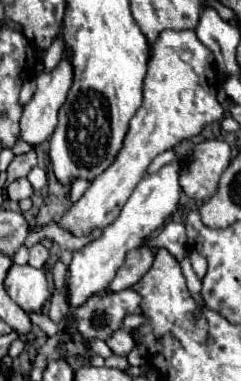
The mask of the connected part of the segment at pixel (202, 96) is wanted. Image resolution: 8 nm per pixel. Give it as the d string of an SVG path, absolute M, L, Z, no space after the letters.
M167 29L153 45L149 69L143 85L143 105L133 115L123 147L115 161L91 181L85 195L65 213L61 227L73 235L87 235L93 227L105 229L111 225L137 183L145 177L149 163L163 151L173 149L183 139L189 139L207 123L223 119L223 107L217 101L217 67L211 51L195 39L193 29Z

